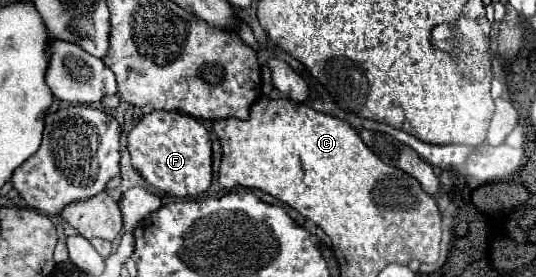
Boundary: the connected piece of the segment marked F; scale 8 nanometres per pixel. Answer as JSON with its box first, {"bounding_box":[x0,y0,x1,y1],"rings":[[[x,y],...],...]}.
{"bounding_box":[128,111,212,197],"rings":[[[152,111],[128,135],[132,167],[156,189],[172,197],[196,197],[212,183],[212,139],[208,129],[178,111]]]}

